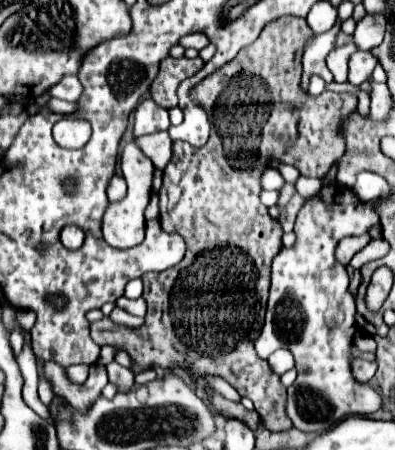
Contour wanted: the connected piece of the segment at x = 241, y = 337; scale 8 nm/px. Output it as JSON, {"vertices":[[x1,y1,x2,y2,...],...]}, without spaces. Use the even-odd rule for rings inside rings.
{"vertices":[[284,16,284,18,278,18,274,22,270,22,260,38,256,42,252,42,250,46,246,46,244,50,240,50,240,54,228,64,224,66,222,70,218,70,216,74,208,76,204,80,204,96,202,96,202,102,206,106,206,112,208,116,212,118,212,134,210,134,210,140,206,142,204,148,194,148,190,144,172,144,172,160,168,162,168,166,164,168,164,182,162,182,162,188,160,188,160,226,162,230,168,230,168,232,178,232,180,236,184,236,186,240,186,256,182,258,180,264,176,264,174,268,168,268,166,272,160,272,160,274,144,274,144,300,148,302,148,314,144,318,144,324,140,328,130,328,130,326,124,326,124,324,116,324,112,322,110,318,102,318,98,322,92,322,90,324,90,332,92,332,92,338,96,340,96,344,104,346,114,346,118,350,124,350,130,354,132,358,132,372,134,374,140,374,144,370,150,370,152,366,160,366,162,370,174,370,174,368,180,368,182,372,188,372,196,386,200,386,202,390,206,390,206,396,208,398,216,398,216,414,220,416,226,416,226,418,234,418,234,420,240,420,244,422,246,426,250,426,254,432,258,430,260,426,260,418,262,418,262,424,264,428,268,428,270,432,286,432,292,428,292,422,286,414,286,388,282,386,280,378,276,374,272,374,270,366,266,360,260,360,256,350,254,350,254,342,256,338,260,336,260,330,264,326,264,314,266,314,266,302,268,302,268,292,270,292,270,264,274,260,274,256,280,252,282,248,282,228,278,224,278,220,270,218,268,216,268,210,266,206,260,202,260,174,262,170,266,168,266,160,268,156,276,156,280,162,284,164,290,164,300,170,300,174,308,176,308,178,324,178,328,174,328,170,332,168,332,164,344,154,344,140,338,138,338,128,342,124,342,118,346,118,348,114,352,114,356,110,356,94,334,94,334,92,322,92,320,96,310,96,310,94,304,94,300,90,300,76,302,76,302,50,304,50,304,40,310,36,310,28,306,24,304,18,296,18,296,16],[206,376,220,376,224,378,228,384,232,384,240,396,246,396,254,402,254,408,256,412,242,412,242,404,228,404,226,398,220,398,220,394,216,390,210,388,210,384,204,380]]}

